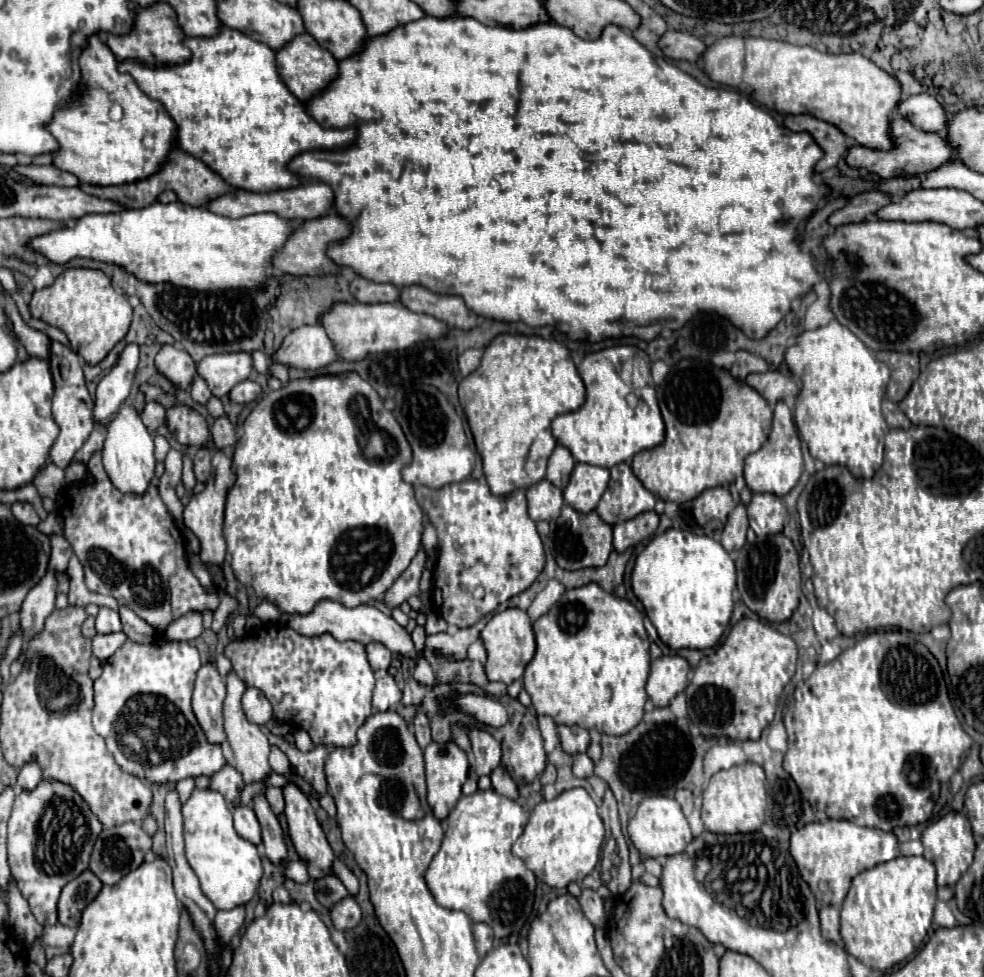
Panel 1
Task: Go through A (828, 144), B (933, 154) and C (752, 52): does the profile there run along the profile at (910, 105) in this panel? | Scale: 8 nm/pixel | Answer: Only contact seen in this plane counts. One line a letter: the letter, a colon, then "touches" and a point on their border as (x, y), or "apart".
A: apart
B: touches (915, 125)
C: touches (896, 105)

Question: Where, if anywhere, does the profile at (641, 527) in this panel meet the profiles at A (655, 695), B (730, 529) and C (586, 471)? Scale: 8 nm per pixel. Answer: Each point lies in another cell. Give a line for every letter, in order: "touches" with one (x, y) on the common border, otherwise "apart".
A: apart
B: apart
C: apart

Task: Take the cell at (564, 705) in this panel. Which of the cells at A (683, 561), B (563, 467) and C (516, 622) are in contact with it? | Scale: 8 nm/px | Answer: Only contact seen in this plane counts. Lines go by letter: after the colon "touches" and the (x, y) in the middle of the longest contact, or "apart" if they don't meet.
A: touches (644, 614)
B: apart
C: touches (534, 651)

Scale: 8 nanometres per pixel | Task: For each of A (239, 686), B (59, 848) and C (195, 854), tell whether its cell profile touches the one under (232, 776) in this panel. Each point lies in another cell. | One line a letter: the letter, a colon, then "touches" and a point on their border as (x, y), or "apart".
A: touches (239, 773)
B: apart
C: touches (221, 795)

